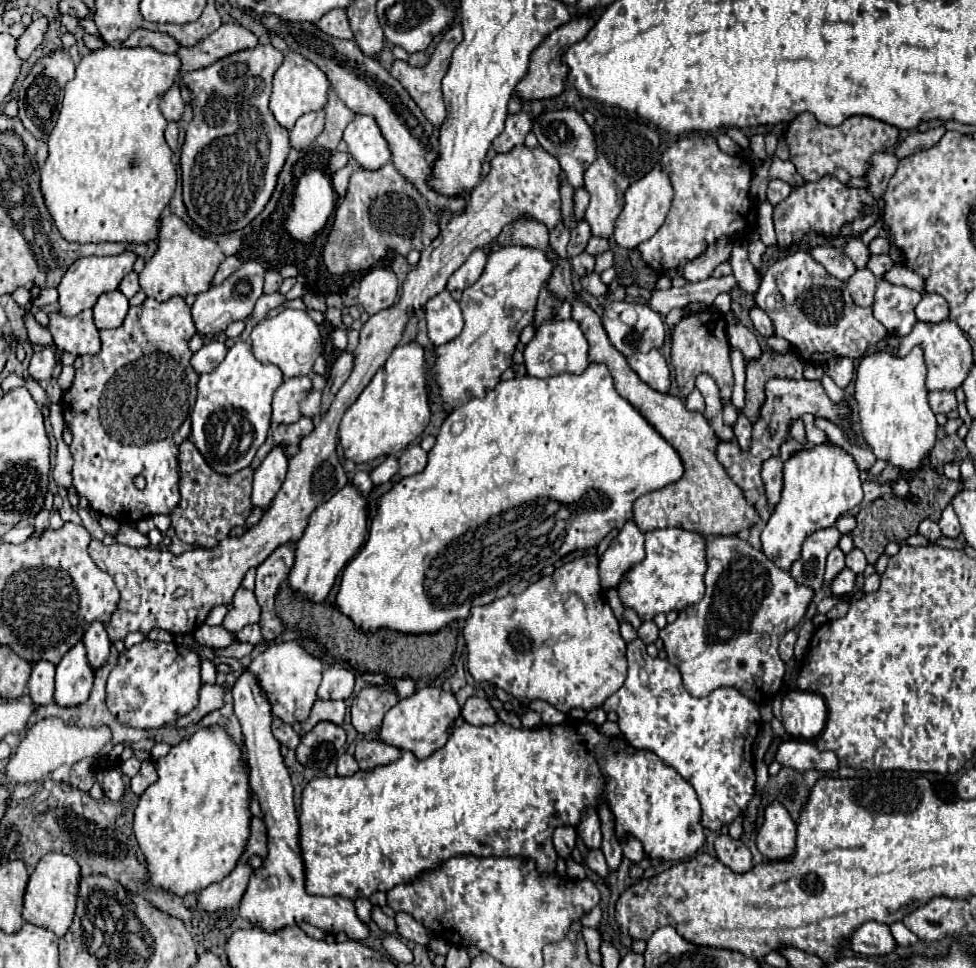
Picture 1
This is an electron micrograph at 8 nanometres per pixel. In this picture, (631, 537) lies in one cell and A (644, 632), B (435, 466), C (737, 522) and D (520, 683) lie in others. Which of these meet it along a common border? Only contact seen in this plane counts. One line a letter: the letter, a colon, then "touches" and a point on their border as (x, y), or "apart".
A: apart
B: touches (624, 523)
C: touches (637, 526)
D: touches (598, 576)

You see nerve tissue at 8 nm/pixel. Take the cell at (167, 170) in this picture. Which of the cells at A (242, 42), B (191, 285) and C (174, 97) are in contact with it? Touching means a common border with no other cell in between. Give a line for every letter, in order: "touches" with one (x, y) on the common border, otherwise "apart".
A: touches (180, 62)
B: touches (158, 227)
C: touches (159, 102)

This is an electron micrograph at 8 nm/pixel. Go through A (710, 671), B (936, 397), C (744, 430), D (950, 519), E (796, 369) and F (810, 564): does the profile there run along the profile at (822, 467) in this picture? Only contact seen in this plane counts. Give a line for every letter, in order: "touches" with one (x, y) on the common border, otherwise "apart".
A: touches (773, 562)
B: apart
C: apart
D: apart
E: apart
F: touches (803, 542)

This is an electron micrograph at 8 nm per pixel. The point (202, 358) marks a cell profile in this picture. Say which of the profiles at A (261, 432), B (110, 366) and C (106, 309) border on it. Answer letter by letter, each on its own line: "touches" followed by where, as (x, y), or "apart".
A: touches (217, 366)
B: touches (192, 365)
C: apart

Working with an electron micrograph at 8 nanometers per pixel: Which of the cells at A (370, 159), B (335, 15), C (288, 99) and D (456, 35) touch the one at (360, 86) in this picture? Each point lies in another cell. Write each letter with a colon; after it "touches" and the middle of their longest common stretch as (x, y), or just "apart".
A: touches (380, 132)
B: touches (330, 34)
C: touches (314, 64)
D: touches (412, 98)

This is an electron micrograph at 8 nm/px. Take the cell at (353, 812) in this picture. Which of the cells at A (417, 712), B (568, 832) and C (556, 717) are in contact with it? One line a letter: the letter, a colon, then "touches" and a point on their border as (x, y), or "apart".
A: touches (433, 752)
B: touches (554, 831)
C: touches (554, 725)

